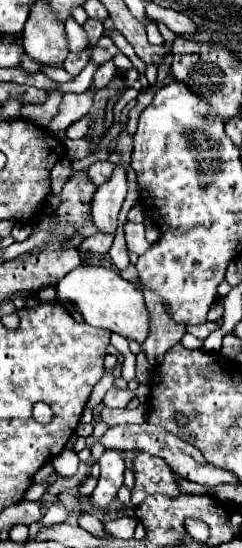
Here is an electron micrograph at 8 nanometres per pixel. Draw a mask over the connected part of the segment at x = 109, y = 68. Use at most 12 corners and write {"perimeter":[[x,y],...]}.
{"perimeter":[[112,60],[100,66],[91,88],[107,86],[117,68]]}

